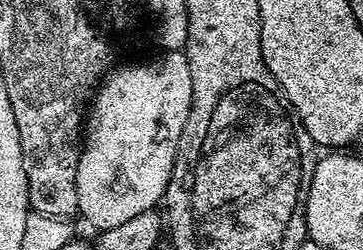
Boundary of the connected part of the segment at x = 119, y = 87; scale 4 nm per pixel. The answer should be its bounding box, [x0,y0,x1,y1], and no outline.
[75,52,193,231]

